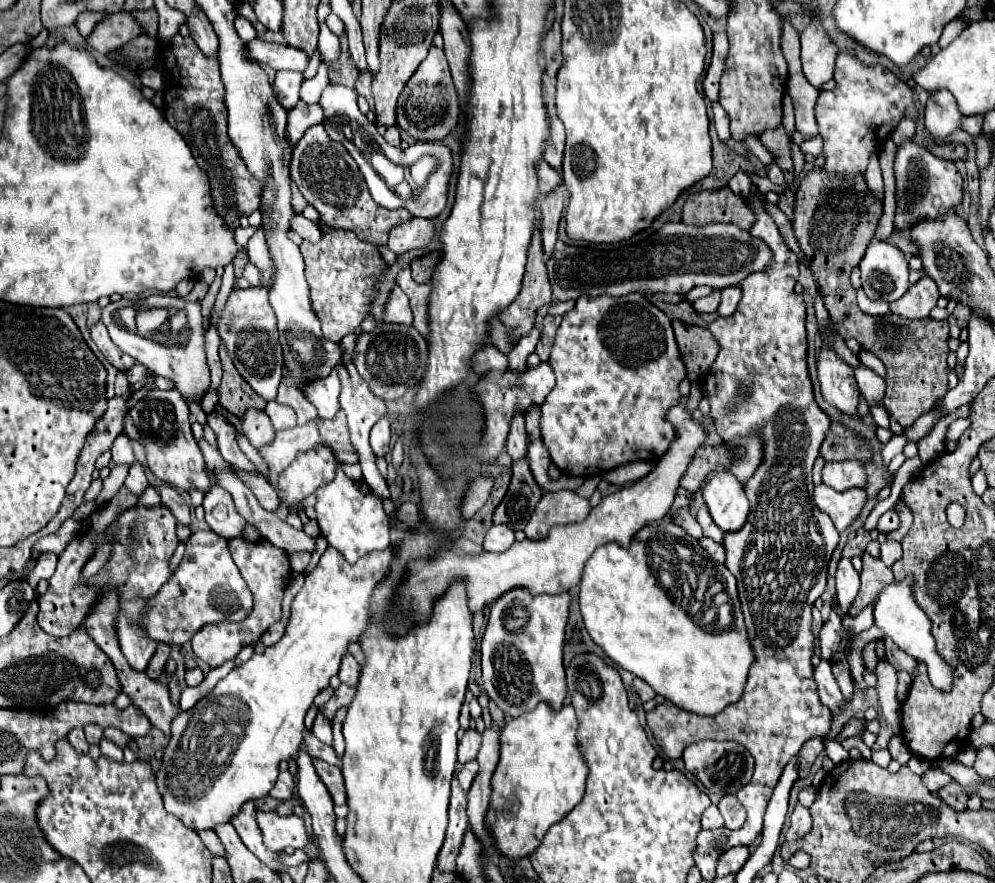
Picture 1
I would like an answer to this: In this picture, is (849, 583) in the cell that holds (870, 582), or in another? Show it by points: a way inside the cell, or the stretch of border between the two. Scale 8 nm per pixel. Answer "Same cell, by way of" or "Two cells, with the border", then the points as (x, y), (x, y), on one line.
Two cells, with the border (848, 614), (849, 607), (851, 606), (851, 603), (853, 603), (853, 601), (857, 598), (860, 589), (860, 573)

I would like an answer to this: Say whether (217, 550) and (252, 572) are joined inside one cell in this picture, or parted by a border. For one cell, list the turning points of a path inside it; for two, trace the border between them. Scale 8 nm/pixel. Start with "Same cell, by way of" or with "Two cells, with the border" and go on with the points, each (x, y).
Two cells, with the border (197, 632), (207, 623), (243, 621), (252, 611), (253, 598), (251, 590), (247, 587), (239, 568), (231, 557), (228, 540)

